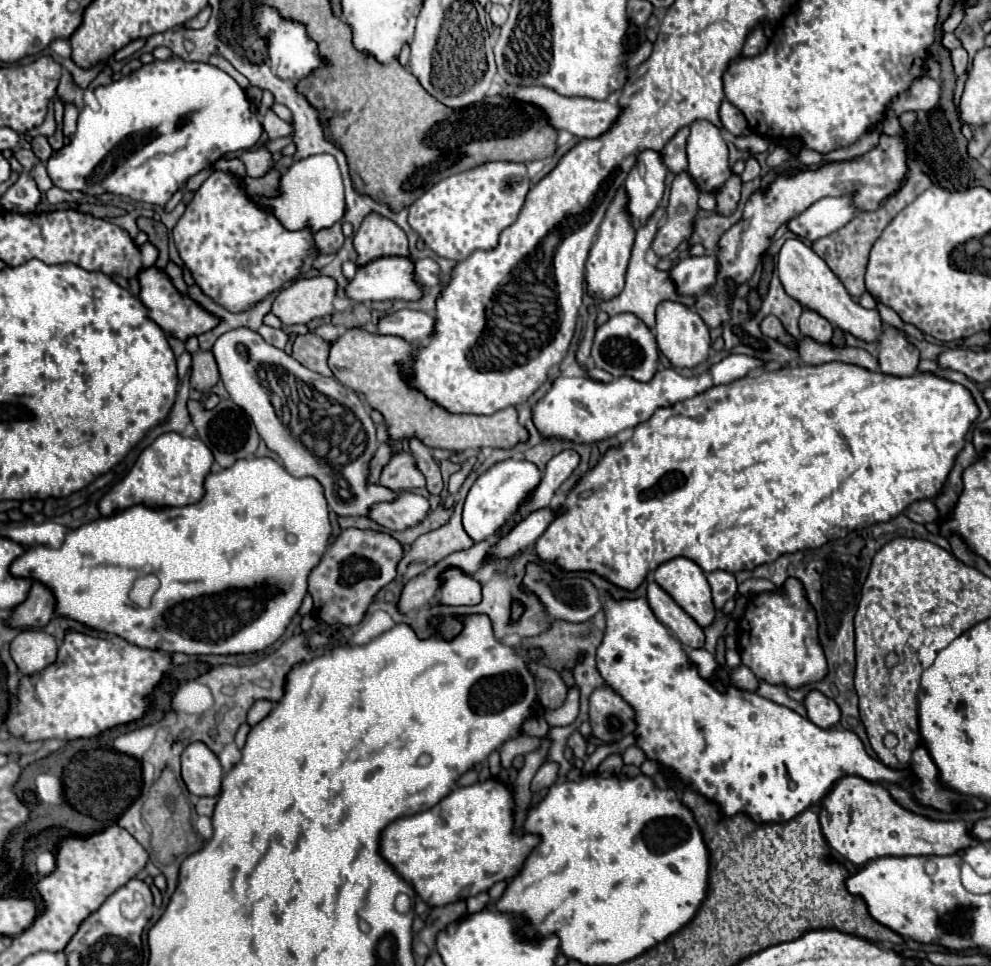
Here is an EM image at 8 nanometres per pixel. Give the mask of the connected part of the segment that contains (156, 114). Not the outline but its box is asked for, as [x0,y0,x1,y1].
[47,55,263,207]

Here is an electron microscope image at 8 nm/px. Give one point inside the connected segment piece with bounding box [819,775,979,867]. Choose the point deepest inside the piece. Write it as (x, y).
(860, 820)

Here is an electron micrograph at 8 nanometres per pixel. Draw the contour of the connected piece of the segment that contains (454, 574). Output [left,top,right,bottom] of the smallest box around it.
[435,569,481,605]

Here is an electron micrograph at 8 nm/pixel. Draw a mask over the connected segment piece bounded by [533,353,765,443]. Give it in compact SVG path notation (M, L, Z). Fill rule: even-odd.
M727 355L719 363L711 365L707 371L697 375L681 375L677 369L667 367L653 375L651 381L641 383L635 379L615 379L611 383L597 383L587 377L557 377L545 397L533 407L533 421L537 429L547 439L571 439L577 443L591 443L599 439L607 439L617 435L627 427L635 427L647 421L659 407L669 407L677 401L689 399L707 391L709 387L723 385L745 377L749 371L763 367L761 359L753 359L751 355Z

